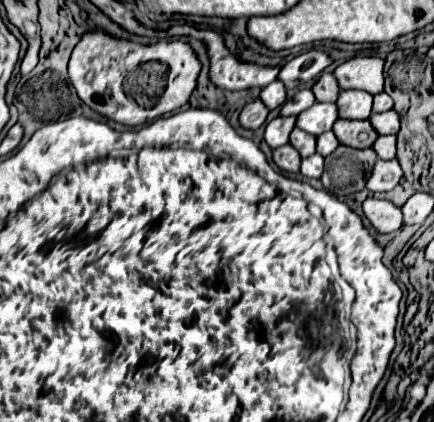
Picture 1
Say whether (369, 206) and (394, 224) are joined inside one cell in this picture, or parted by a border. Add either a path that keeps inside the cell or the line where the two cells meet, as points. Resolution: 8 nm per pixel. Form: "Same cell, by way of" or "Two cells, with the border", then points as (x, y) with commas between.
Same cell, by way of (386, 212)

